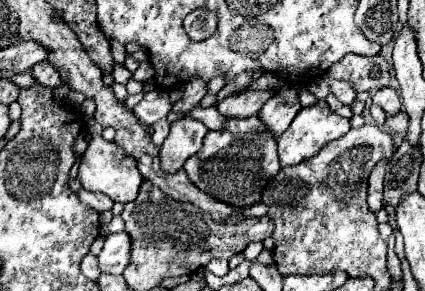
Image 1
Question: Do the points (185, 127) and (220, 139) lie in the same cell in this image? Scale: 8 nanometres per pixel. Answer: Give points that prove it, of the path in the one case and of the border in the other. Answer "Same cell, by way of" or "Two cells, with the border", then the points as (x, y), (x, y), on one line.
Two cells, with the border (183, 168), (184, 162), (200, 150), (204, 138), (209, 131)

